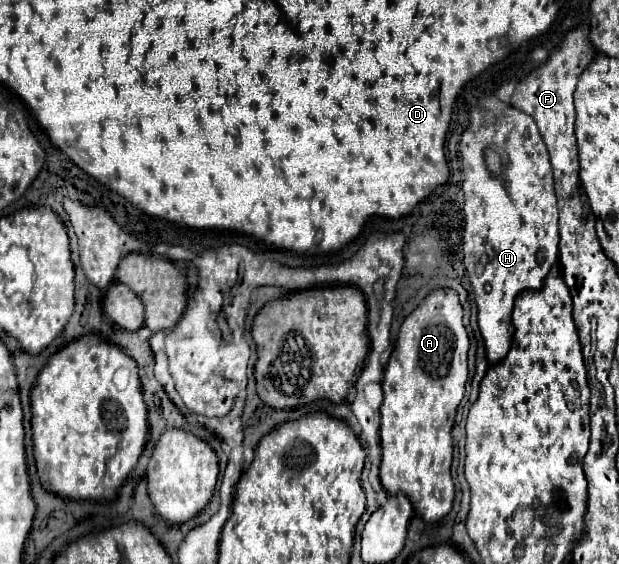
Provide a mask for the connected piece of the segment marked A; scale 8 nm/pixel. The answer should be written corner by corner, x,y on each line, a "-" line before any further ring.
435,288
431,290
421,302
419,306
403,320
401,328
399,328
399,336
397,336
397,342
395,342
395,348
389,356
389,362
385,366
385,376
383,376
383,404
381,404
381,472
379,472
379,478
381,478
381,484
385,486
385,490
389,494
397,494
397,492
403,492
409,496
413,508
417,510
417,514
423,516
425,522
435,522
443,516
449,514
451,506
453,506
453,496
455,496
455,486
453,486
453,480
451,480
451,460
453,460
453,438
451,438
451,428
453,428
453,422
455,422
455,412
457,412
457,406
459,402
463,400
463,392
465,392
465,382
467,382
467,350
469,350
469,336
467,336
467,330
461,322
463,318
463,308
461,308
461,302
459,302
459,296
455,290
451,288

